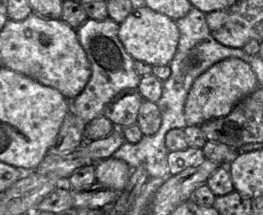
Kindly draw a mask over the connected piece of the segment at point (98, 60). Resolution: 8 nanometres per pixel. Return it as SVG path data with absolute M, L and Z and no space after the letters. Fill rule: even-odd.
M109 17L104 20L87 20L76 29L81 46L83 47L91 65L91 76L83 91L70 102L70 111L86 123L89 123L103 113L104 107L113 97L126 89L137 89L140 76L134 68L134 59L127 53L118 37L119 24Z

